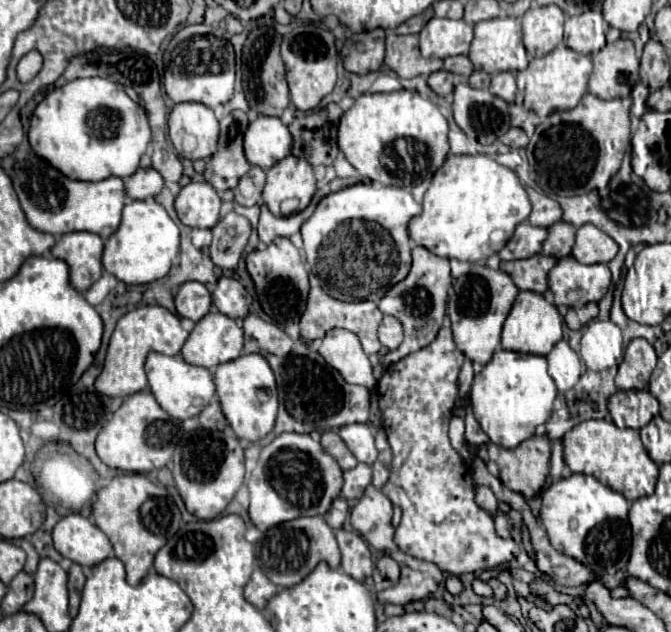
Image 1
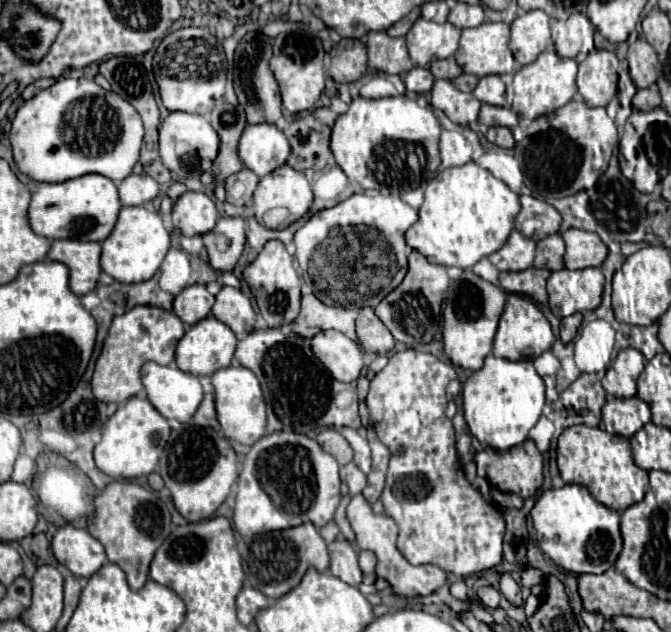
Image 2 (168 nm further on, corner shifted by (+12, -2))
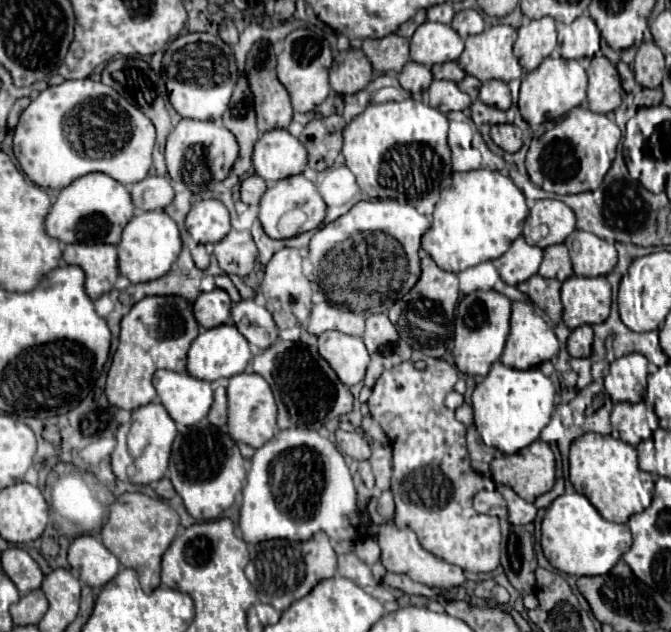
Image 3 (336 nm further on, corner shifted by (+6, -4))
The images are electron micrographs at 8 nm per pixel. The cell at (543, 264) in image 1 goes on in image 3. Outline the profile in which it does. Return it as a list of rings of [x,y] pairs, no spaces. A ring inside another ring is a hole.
[[[534,274],[526,282],[518,284],[518,290],[528,294],[534,306],[538,306],[550,324],[560,322],[562,304],[560,304],[560,280],[556,278],[542,278]]]

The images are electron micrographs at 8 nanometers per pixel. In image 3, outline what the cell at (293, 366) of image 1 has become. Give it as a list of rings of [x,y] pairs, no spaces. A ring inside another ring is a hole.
[[[278,340],[252,358],[252,368],[270,384],[278,414],[288,420],[288,426],[320,430],[320,426],[328,424],[332,418],[354,410],[352,392],[340,382],[330,364],[322,356],[314,356],[304,342]]]

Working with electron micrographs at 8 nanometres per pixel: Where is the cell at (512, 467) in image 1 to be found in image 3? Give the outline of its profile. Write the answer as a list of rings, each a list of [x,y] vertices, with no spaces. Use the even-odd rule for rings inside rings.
[[[536,440],[536,442],[532,442],[526,448],[522,448],[516,454],[494,458],[490,462],[490,470],[492,470],[494,482],[506,484],[520,498],[524,498],[526,502],[534,502],[534,498],[538,498],[540,494],[552,490],[552,486],[554,486],[554,474],[556,474],[556,462],[554,462],[554,454],[552,454],[550,446],[546,442],[542,442],[542,440]]]

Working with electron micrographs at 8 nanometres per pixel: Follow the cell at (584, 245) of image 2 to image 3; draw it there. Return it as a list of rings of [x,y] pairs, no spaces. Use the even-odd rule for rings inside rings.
[[[574,230],[566,242],[576,276],[606,276],[618,262],[614,244],[596,234]]]

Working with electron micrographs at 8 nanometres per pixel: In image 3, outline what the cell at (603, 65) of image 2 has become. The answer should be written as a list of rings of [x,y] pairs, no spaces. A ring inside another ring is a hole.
[[[596,56],[588,68],[588,106],[598,114],[616,110],[622,102],[622,82],[606,56]]]

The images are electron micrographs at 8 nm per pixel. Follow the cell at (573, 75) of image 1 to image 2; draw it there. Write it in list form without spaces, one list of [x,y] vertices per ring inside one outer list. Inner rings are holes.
[[[554,50],[542,52],[532,64],[522,66],[514,74],[514,100],[512,100],[512,110],[518,116],[524,116],[528,120],[534,120],[538,116],[550,114],[556,108],[564,106],[566,102],[572,100],[576,94],[576,70],[578,64],[572,58],[562,58]]]

